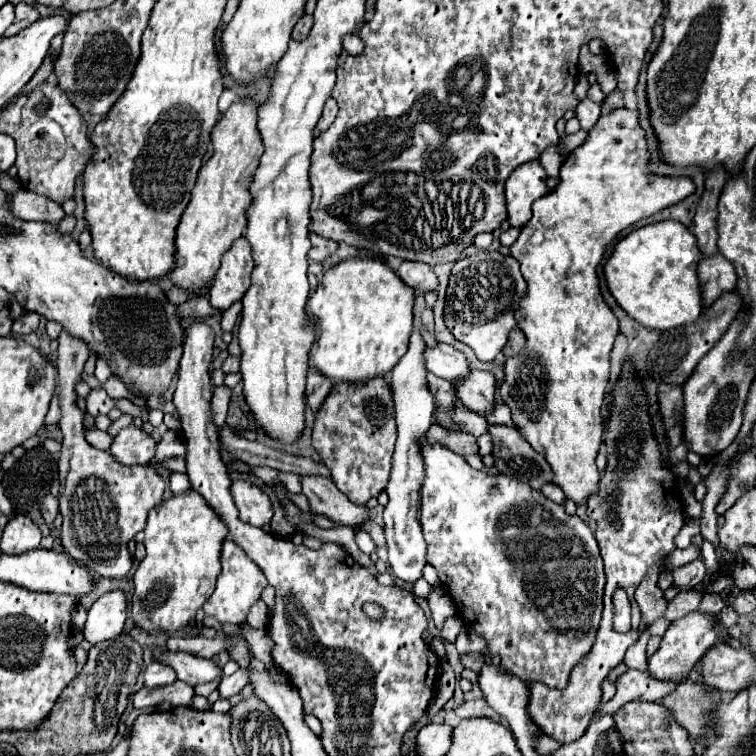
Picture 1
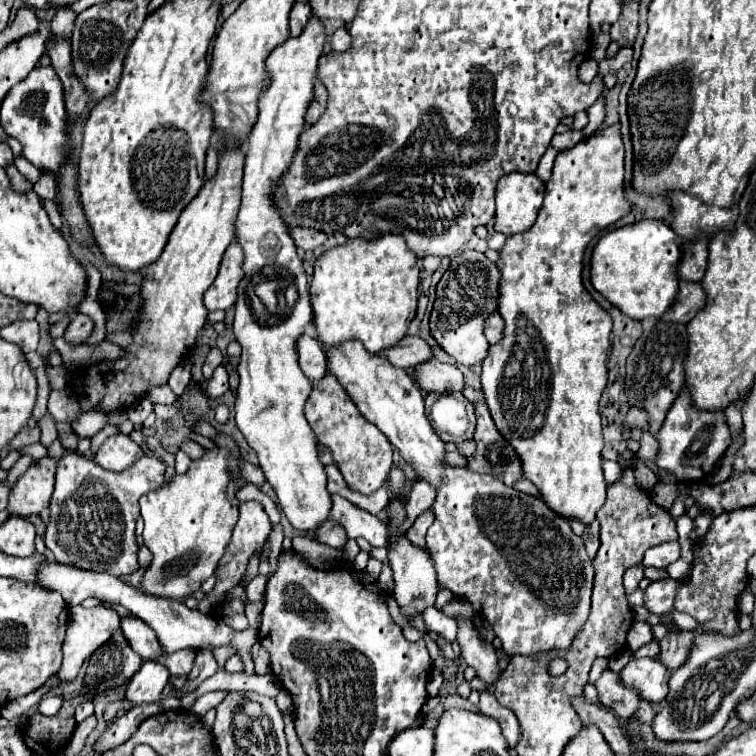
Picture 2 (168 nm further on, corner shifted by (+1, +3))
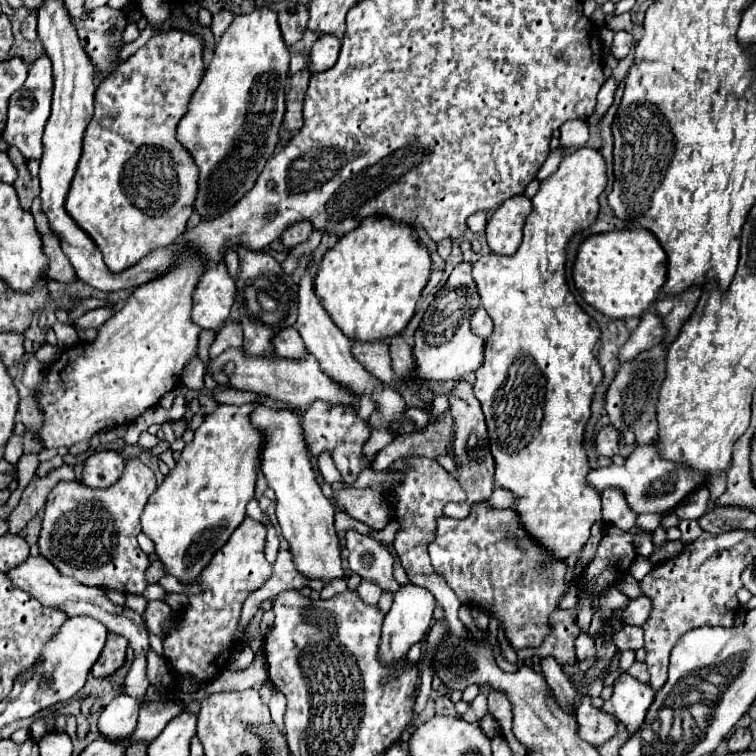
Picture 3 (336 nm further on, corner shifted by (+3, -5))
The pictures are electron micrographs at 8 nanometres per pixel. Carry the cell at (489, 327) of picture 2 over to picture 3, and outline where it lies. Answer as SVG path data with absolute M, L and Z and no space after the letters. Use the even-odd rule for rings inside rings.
M483 307L477 309L477 313L473 313L473 321L471 321L471 327L473 327L473 333L481 339L489 339L491 333L493 333L493 321L491 317L487 315L487 311Z

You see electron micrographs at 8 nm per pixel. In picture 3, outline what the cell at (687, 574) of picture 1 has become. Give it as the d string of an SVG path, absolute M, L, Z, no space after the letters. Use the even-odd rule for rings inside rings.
M641 595L637 599L631 599L631 603L627 605L627 609L623 613L623 619L629 625L645 625L651 611L653 611L653 601L649 597Z

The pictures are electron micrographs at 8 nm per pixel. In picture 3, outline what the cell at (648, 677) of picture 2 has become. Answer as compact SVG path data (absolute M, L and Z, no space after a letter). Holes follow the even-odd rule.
M623 673L613 681L613 695L603 703L603 709L615 715L617 721L621 721L631 733L635 733L645 721L653 697L655 691L649 683L641 683L629 673Z

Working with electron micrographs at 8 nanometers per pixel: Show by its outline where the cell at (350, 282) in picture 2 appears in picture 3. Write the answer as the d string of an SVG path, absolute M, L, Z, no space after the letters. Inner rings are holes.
M369 217L363 221L363 225L353 229L353 233L341 237L337 245L323 255L323 259L317 265L315 293L323 309L329 313L329 317L343 331L345 337L361 343L385 341L403 333L403 329L407 327L409 319L415 313L417 299L425 283L429 281L429 275L431 275L429 251L419 243L411 227L399 225L387 217Z

